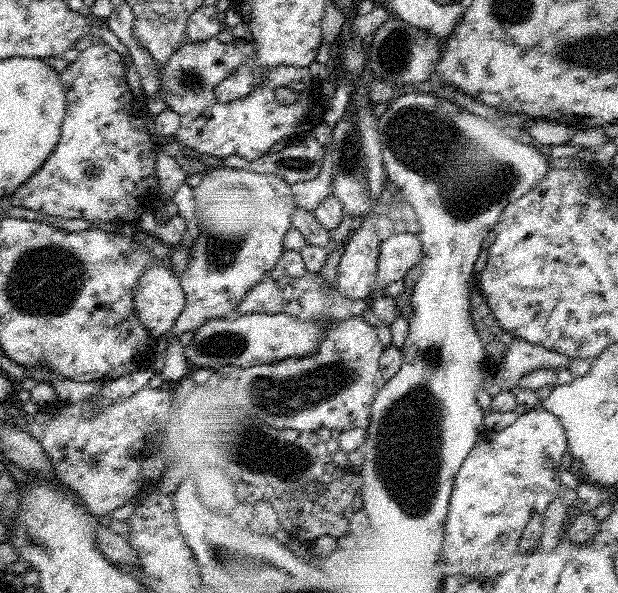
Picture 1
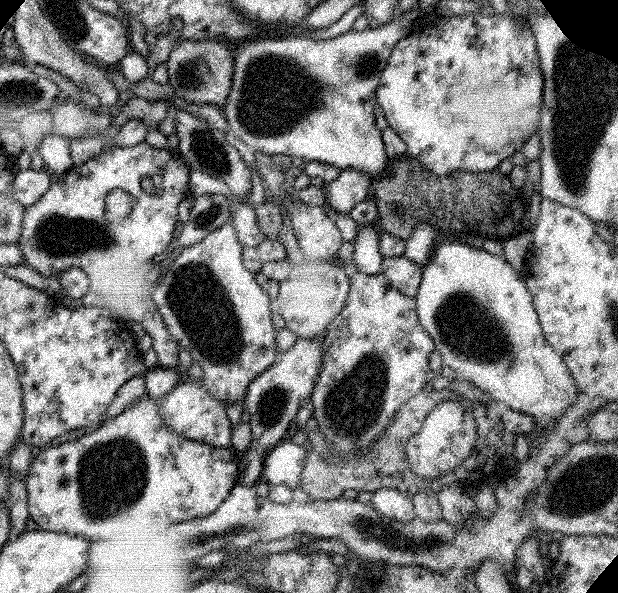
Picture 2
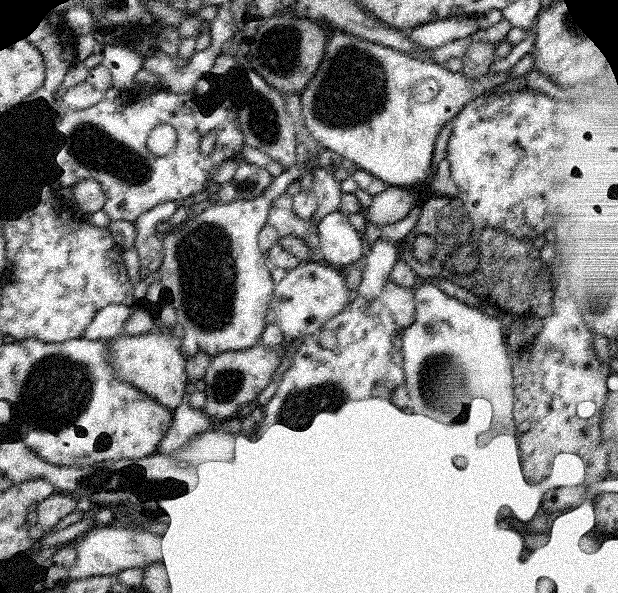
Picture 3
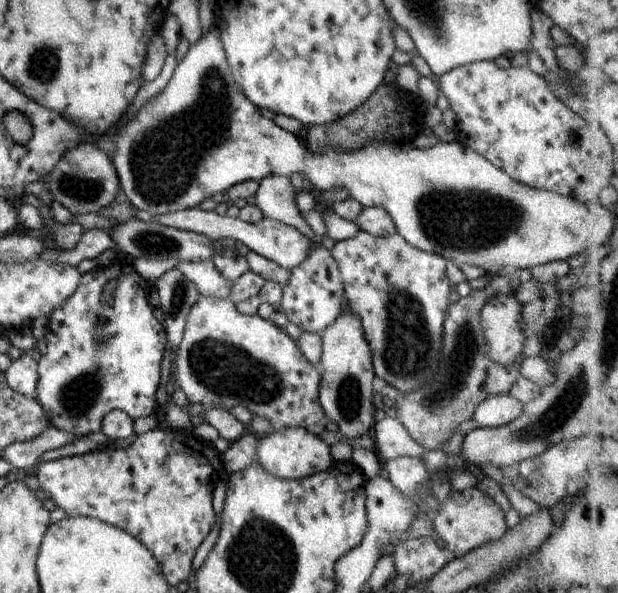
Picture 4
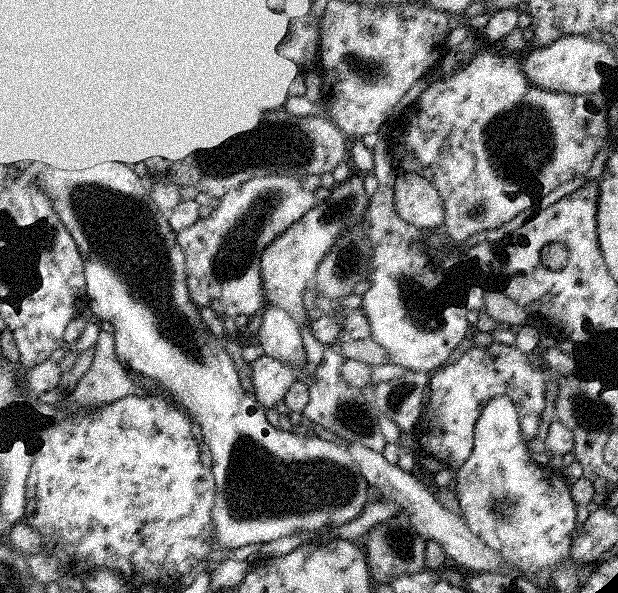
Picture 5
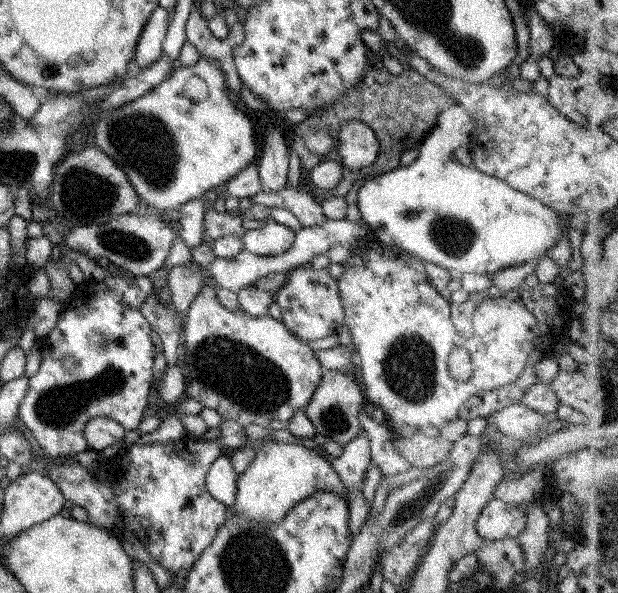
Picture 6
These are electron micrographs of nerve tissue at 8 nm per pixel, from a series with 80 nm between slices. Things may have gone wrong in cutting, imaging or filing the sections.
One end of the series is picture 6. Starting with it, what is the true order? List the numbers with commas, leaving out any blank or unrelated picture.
6, 3, 2, 4, 1, 5

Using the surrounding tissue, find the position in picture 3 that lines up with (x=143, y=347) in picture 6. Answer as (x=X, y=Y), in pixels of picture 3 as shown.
(x=179, y=182)

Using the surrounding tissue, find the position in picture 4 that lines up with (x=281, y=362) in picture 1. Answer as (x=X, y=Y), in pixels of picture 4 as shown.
(x=371, y=331)

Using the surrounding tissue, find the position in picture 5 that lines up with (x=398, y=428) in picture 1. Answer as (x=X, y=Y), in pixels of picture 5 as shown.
(x=157, y=251)

